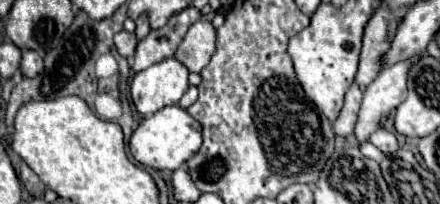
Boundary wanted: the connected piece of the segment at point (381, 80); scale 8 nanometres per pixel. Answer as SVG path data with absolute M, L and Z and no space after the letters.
M418 56L380 70L376 80L364 90L358 120L354 126L354 136L360 144L364 144L370 138L370 134L374 134L380 128L382 118L386 118L404 100L406 74L416 60Z

